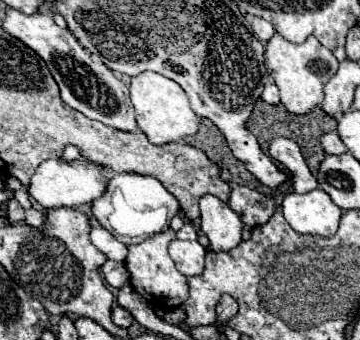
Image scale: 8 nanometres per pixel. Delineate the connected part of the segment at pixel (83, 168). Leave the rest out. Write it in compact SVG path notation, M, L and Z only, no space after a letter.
M63 158L43 162L39 166L39 170L33 174L31 186L27 186L27 192L47 210L61 208L61 206L77 208L77 206L89 204L89 202L97 200L99 196L103 196L105 190L107 190L107 172L103 166L91 164L89 160L67 162Z

